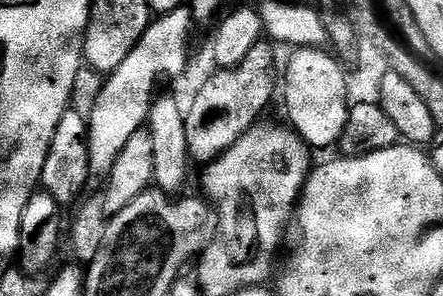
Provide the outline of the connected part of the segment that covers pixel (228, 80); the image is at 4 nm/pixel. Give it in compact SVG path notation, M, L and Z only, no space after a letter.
M261 40L256 46L250 48L250 52L246 52L246 56L242 56L242 60L238 64L234 64L234 68L217 69L216 74L210 75L201 84L200 91L192 98L192 107L187 107L184 116L188 157L193 163L207 164L216 161L250 127L257 125L263 119L260 117L263 116L264 109L271 104L272 97L275 94L277 97L278 94L278 66L276 70L276 54L271 48L273 49L267 41Z

